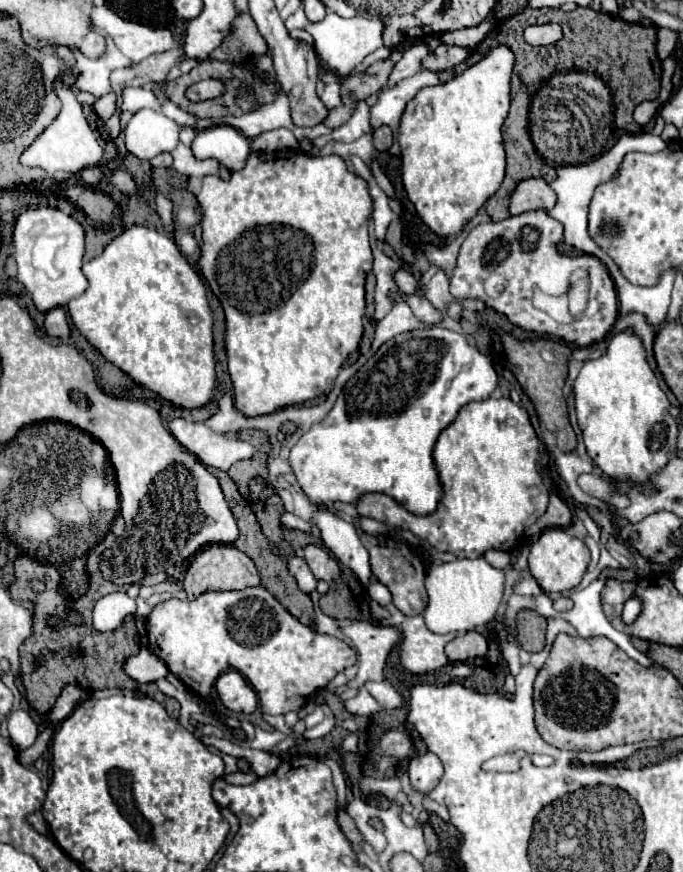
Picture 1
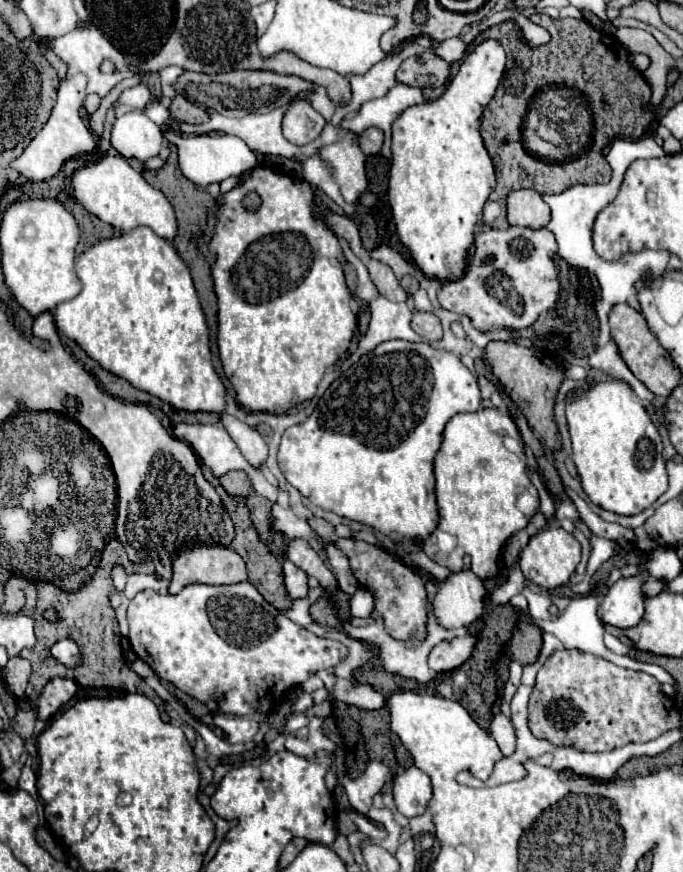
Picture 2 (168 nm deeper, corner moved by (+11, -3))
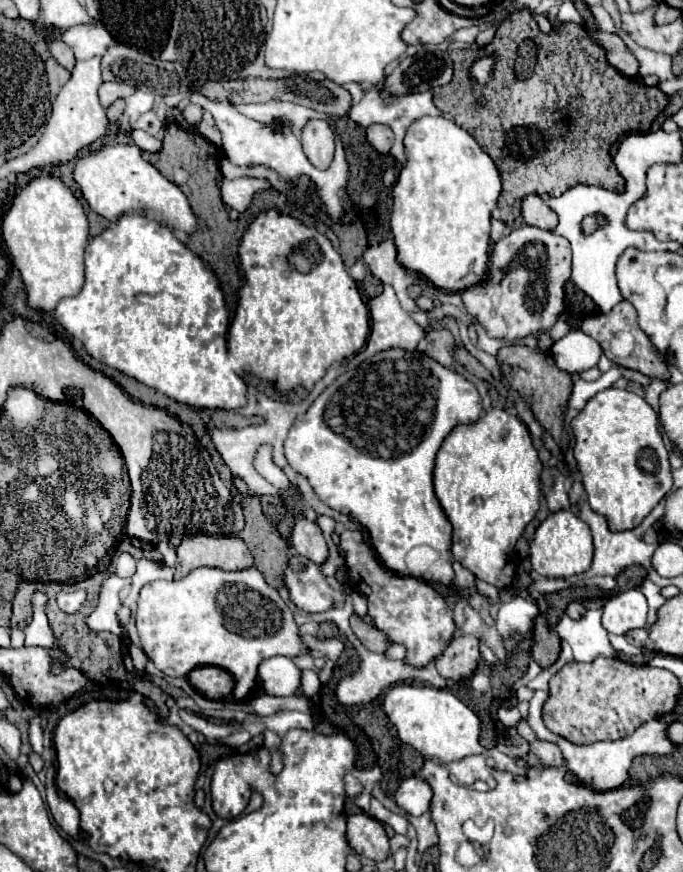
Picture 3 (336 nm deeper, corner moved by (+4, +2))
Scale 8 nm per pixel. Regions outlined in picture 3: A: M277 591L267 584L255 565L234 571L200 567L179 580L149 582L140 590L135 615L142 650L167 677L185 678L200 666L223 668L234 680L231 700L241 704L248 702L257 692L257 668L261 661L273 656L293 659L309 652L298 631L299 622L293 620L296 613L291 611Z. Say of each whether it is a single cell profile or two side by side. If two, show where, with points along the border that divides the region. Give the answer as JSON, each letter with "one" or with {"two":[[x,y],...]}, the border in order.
{"A":"one"}

